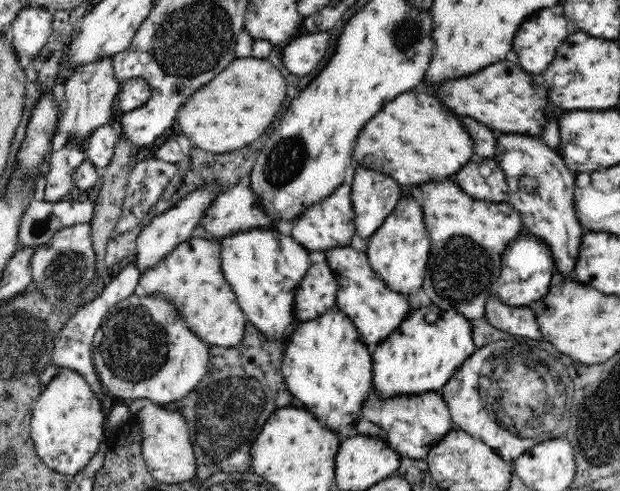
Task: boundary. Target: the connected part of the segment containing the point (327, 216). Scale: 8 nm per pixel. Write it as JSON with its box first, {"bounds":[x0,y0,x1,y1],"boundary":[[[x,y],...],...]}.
{"bounds":[291,185,357,251],"boundary":[[[340,185],[334,193],[314,205],[310,205],[300,217],[293,220],[291,236],[308,251],[328,251],[334,247],[348,247],[357,243],[354,223],[354,210],[350,185]]]}

